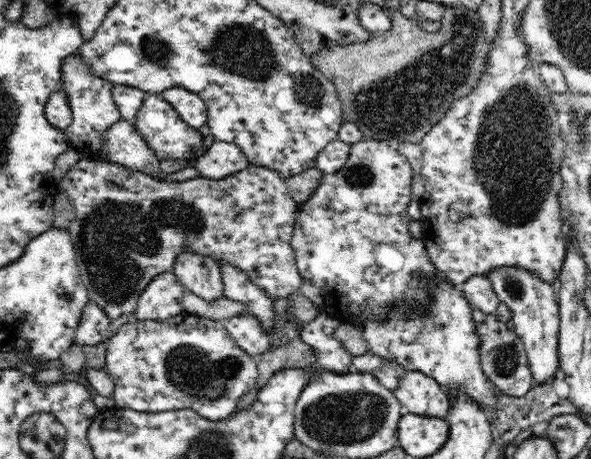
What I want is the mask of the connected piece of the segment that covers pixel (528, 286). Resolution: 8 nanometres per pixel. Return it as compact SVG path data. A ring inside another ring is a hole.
M505 268L485 276L493 285L499 302L504 302L512 313L514 331L525 348L528 366L538 384L551 383L560 365L559 346L559 305L555 299L552 284L535 277L525 269Z

